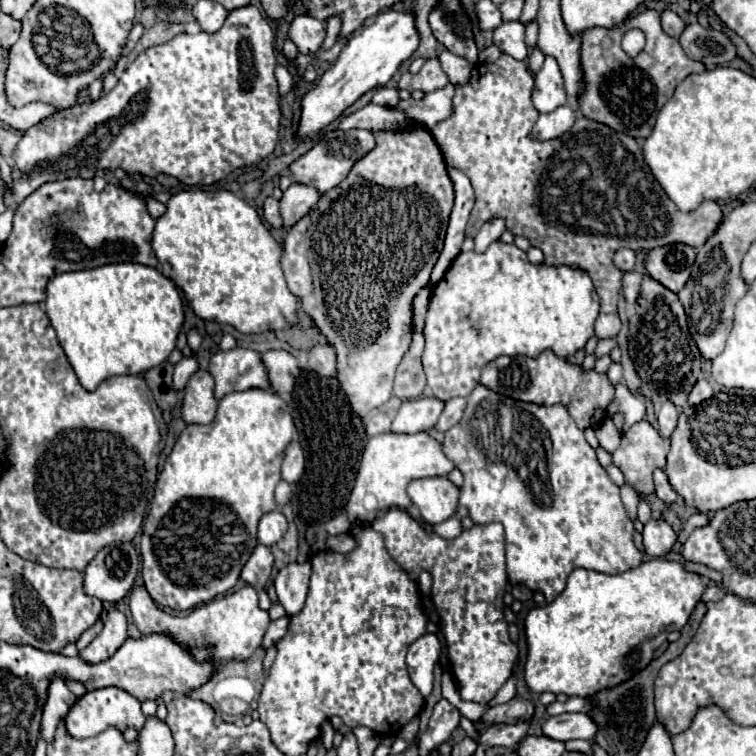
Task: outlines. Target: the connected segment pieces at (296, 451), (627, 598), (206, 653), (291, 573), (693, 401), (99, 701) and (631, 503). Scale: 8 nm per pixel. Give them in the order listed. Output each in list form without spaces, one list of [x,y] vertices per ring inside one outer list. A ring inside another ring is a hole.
[[[294,441],[286,449],[286,457],[284,457],[284,463],[282,463],[282,479],[292,485],[292,483],[296,483],[300,479],[302,471],[304,471],[302,447],[300,447],[298,441]]]
[[[652,559],[652,561],[644,561],[644,563],[642,563],[642,565],[640,565],[640,567],[634,567],[634,569],[628,569],[628,571],[624,571],[624,573],[618,573],[618,575],[606,575],[606,573],[598,573],[598,571],[588,571],[588,569],[574,569],[574,571],[572,571],[572,573],[570,573],[570,577],[568,577],[568,583],[566,583],[566,589],[564,589],[564,591],[562,591],[562,593],[560,593],[560,595],[558,595],[558,597],[556,597],[556,599],[554,599],[554,601],[552,601],[552,603],[546,603],[546,605],[542,605],[542,607],[534,607],[534,609],[532,609],[532,611],[530,611],[530,613],[528,613],[528,615],[526,615],[526,643],[528,643],[528,657],[526,657],[526,663],[524,663],[524,681],[526,681],[526,687],[528,687],[528,689],[530,689],[530,691],[532,691],[532,693],[544,693],[544,691],[550,691],[550,693],[554,693],[554,695],[558,695],[558,693],[564,693],[564,695],[568,695],[568,697],[572,697],[572,695],[576,695],[576,697],[588,697],[588,695],[594,695],[594,693],[598,693],[598,691],[602,691],[602,689],[610,689],[610,687],[616,687],[616,685],[620,685],[620,683],[624,683],[624,681],[628,681],[628,679],[630,679],[630,677],[632,677],[632,675],[636,675],[636,673],[638,673],[638,671],[642,671],[642,669],[644,669],[644,667],[646,667],[646,665],[648,665],[648,663],[650,663],[650,661],[644,661],[644,659],[652,659],[652,657],[654,657],[654,651],[656,651],[656,649],[658,649],[658,647],[660,647],[660,645],[662,645],[662,643],[664,643],[664,641],[666,641],[666,635],[668,635],[668,633],[670,633],[670,629],[682,629],[682,627],[684,627],[684,625],[686,625],[686,621],[688,621],[688,617],[690,617],[690,613],[692,613],[692,611],[694,611],[694,607],[696,607],[696,605],[698,605],[698,601],[700,601],[700,597],[702,597],[702,593],[704,593],[704,583],[702,583],[702,579],[700,579],[700,575],[696,575],[696,573],[688,573],[688,571],[686,571],[686,569],[684,569],[684,567],[682,567],[682,565],[680,565],[680,563],[674,563],[674,561],[664,561],[664,559]],[[642,643],[644,643],[644,653],[648,653],[648,657],[644,657],[644,659],[642,659],[642,657],[628,657],[628,653],[640,653],[640,649],[642,649]]]
[[[250,585],[238,591],[218,595],[210,603],[192,609],[190,615],[168,615],[152,601],[146,587],[134,587],[130,591],[130,611],[132,611],[134,625],[140,629],[142,635],[144,633],[170,633],[172,637],[178,639],[178,643],[192,649],[198,661],[248,659],[260,647],[262,637],[270,625],[268,611],[260,609],[258,593]]]
[[[308,559],[304,563],[288,563],[274,577],[278,601],[282,603],[288,615],[296,615],[302,611],[308,593],[310,573],[312,573],[312,561]]]
[[[698,379],[696,385],[692,387],[692,391],[688,393],[688,405],[700,405],[704,399],[712,397],[714,389],[710,387],[710,383],[706,379]]]
[[[104,687],[104,689],[94,689],[86,693],[70,707],[66,715],[66,729],[72,737],[78,737],[78,739],[94,737],[102,733],[106,727],[118,727],[120,731],[124,731],[130,725],[140,729],[140,725],[144,725],[144,713],[140,709],[140,701],[118,687]]]
[[[628,485],[620,487],[620,493],[622,493],[622,503],[624,503],[624,507],[626,507],[628,517],[630,517],[632,521],[636,521],[636,519],[638,519],[638,517],[636,517],[636,505],[638,505],[638,501],[642,501],[640,493],[638,493],[636,489],[628,487]]]

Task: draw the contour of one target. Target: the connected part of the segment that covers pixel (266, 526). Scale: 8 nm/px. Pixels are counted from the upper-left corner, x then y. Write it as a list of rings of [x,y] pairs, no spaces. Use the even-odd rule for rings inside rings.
[[[270,511],[270,513],[262,515],[262,519],[258,523],[258,543],[270,547],[282,539],[286,529],[288,529],[286,517],[280,511]]]

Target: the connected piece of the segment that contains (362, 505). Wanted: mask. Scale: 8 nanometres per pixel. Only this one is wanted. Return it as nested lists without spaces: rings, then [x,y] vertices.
[[[382,433],[382,435],[370,437],[362,453],[358,475],[346,505],[348,519],[352,523],[368,525],[376,519],[378,511],[386,511],[390,507],[404,509],[410,505],[408,497],[404,497],[404,491],[412,479],[430,477],[430,475],[448,475],[452,469],[454,465],[444,455],[442,445],[426,433],[414,433],[414,435]]]

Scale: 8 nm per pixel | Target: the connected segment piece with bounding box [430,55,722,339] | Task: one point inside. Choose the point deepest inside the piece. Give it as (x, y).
(580, 201)

